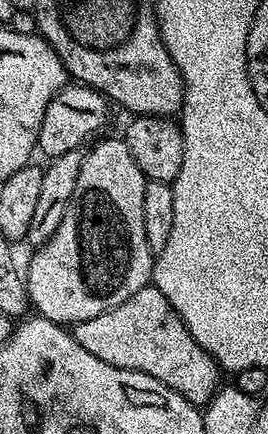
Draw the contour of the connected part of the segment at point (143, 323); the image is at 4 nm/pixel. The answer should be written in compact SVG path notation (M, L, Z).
M152 284L139 288L135 296L127 296L123 304L115 304L115 308L99 316L91 316L91 320L76 323L71 333L76 342L91 352L91 356L99 356L99 360L115 364L115 368L138 370L147 376L155 376L155 380L167 384L167 388L175 388L179 396L195 407L208 406L219 389L216 360L195 344L191 332L187 332L175 308L171 308L167 296Z

